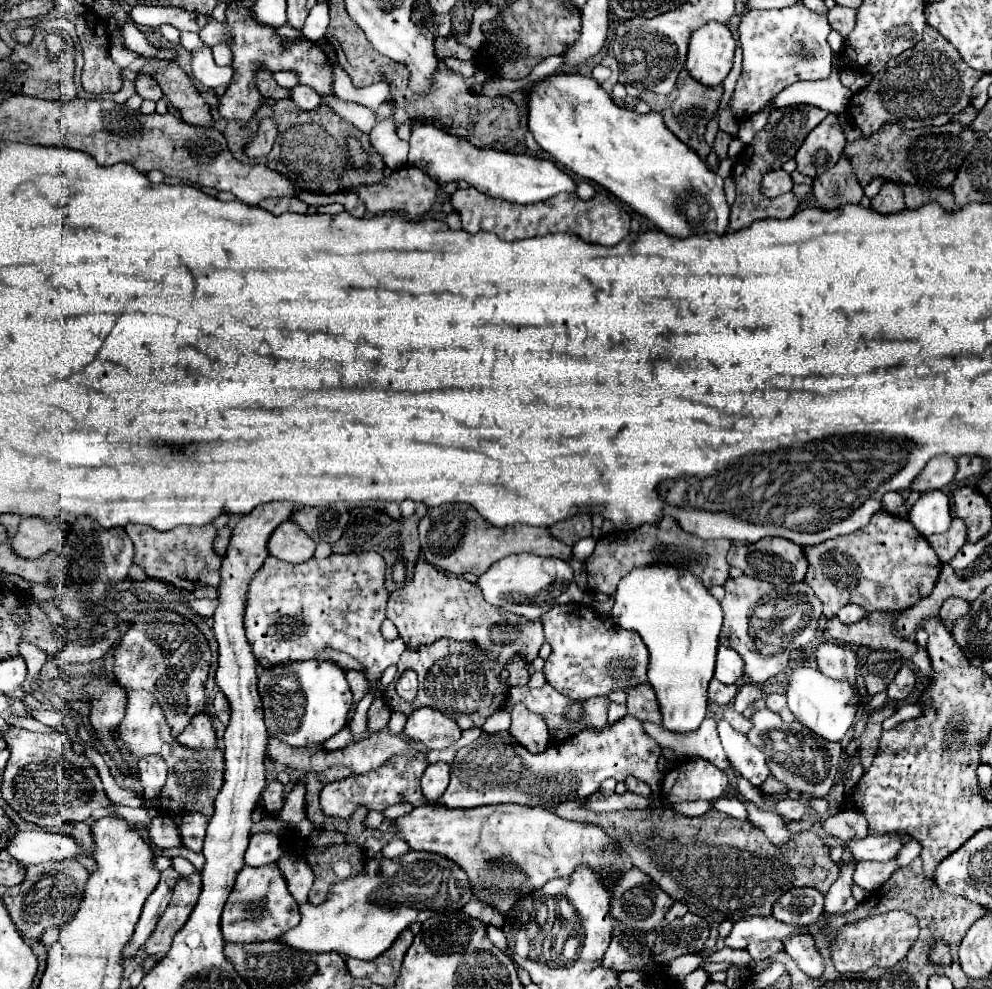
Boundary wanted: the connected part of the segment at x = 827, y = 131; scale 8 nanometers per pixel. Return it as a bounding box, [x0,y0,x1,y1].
[796,114,846,176]

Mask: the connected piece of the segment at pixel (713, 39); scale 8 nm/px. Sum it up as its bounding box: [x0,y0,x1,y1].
[686,22,736,88]

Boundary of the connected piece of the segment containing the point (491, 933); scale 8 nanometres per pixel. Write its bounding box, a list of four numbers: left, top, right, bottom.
[486,926,508,954]

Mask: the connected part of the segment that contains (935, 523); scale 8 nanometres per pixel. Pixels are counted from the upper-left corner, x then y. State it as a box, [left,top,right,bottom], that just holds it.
[908,490,952,536]

